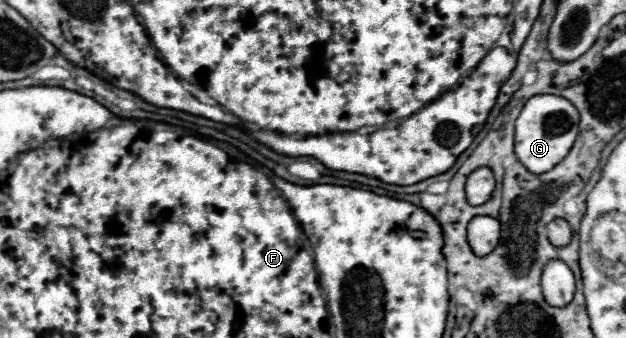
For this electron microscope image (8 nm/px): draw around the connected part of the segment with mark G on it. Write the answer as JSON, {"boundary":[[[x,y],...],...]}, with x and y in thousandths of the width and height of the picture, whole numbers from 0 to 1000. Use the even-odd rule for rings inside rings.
{"boundary":[[[883,278],[851,284],[839,302],[823,367],[823,456],[845,509],[851,515],[877,509],[890,479],[896,479],[909,456],[922,408],[922,391],[925,331],[909,296]]]}

